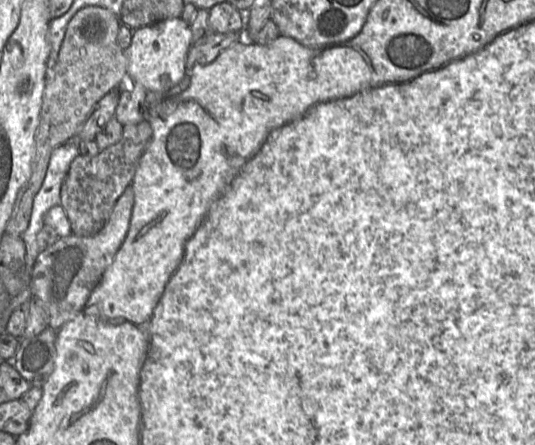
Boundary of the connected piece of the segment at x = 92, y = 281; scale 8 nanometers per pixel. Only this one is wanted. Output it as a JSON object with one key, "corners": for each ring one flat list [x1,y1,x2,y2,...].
{"corners":[[130,185,116,201,108,220,94,235,59,237,38,255,31,271,31,292,32,298,39,301,47,312,48,327,58,330,82,311,127,235,133,206,134,192]]}

